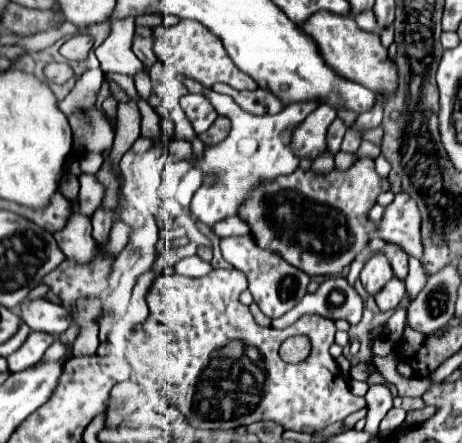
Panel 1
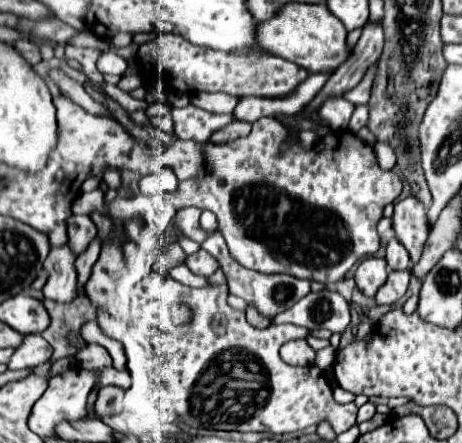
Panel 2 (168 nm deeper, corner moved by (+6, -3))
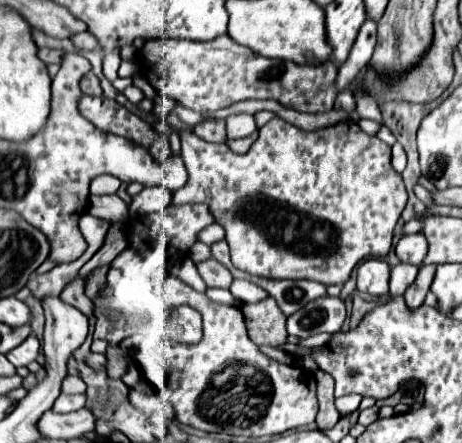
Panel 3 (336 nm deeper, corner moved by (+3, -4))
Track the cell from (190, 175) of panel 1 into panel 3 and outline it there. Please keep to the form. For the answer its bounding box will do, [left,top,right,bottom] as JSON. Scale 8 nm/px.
[189,242,211,264]

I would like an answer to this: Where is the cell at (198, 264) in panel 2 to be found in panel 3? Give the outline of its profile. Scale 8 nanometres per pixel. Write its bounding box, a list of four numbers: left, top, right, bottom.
[197,258,233,288]

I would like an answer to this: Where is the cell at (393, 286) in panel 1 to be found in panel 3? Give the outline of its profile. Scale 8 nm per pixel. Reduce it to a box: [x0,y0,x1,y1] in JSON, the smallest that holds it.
[391,264,421,296]

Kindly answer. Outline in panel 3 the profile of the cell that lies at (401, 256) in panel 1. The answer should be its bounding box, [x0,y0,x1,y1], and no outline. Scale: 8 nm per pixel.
[397,234,425,264]

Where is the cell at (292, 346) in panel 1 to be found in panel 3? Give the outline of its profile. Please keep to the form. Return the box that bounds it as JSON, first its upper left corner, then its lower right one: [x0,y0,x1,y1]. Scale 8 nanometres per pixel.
[243,298,287,346]

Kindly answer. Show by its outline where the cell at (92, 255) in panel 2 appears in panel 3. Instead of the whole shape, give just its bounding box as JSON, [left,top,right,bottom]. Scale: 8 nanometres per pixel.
[61,278,93,316]

